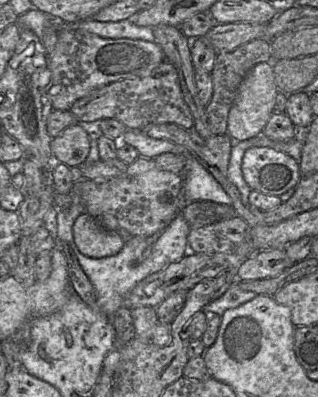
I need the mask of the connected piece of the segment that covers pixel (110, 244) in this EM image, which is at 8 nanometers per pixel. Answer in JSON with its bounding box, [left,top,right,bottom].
[73,213,126,258]

